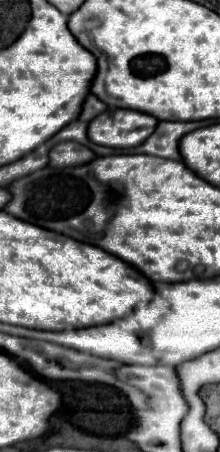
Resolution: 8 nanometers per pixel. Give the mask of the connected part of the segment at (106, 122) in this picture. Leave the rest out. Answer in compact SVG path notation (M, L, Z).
M108 108L88 126L88 138L94 144L110 148L140 146L158 126L154 116L128 108Z

